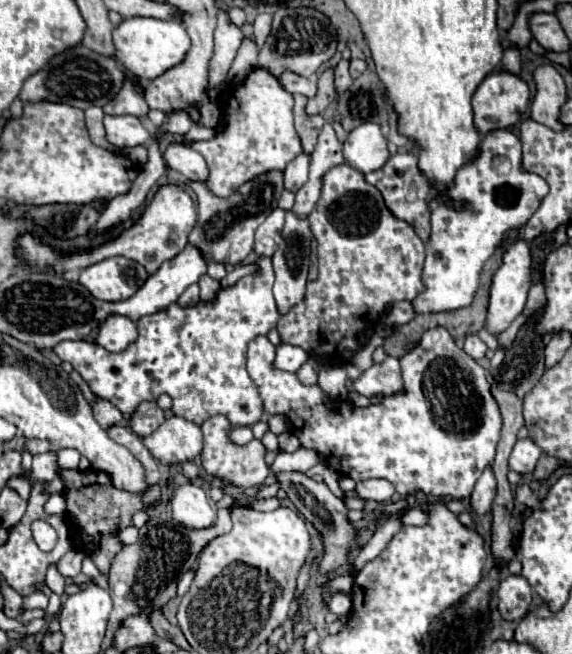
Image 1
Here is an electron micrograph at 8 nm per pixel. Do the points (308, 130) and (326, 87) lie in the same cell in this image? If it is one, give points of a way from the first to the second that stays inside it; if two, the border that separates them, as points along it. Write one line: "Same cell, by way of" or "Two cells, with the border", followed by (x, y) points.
Two cells, with the border (308, 98), (309, 101), (307, 105), (305, 105), (305, 113), (307, 113), (307, 115), (310, 116), (316, 114), (325, 115)

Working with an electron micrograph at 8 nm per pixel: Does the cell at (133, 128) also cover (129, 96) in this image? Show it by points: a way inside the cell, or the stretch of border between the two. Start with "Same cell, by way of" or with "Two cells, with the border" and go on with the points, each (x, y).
Two cells, with the border (105, 114), (112, 116), (132, 115), (140, 119), (143, 119)

